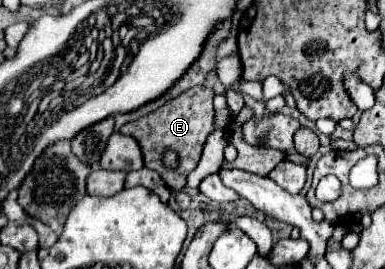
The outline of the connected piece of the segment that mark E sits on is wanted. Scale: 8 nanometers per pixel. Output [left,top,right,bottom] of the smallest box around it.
[121,87,215,191]

